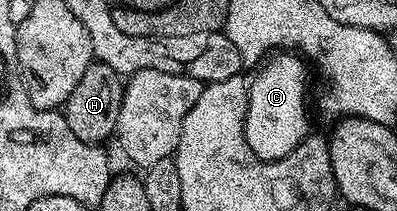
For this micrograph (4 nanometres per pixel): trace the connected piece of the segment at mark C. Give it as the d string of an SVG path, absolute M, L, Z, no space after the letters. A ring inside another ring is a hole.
M280 52L272 57L249 85L247 122L244 125L244 135L251 151L267 162L285 158L299 149L310 132L304 84L308 76L305 59L294 52Z

